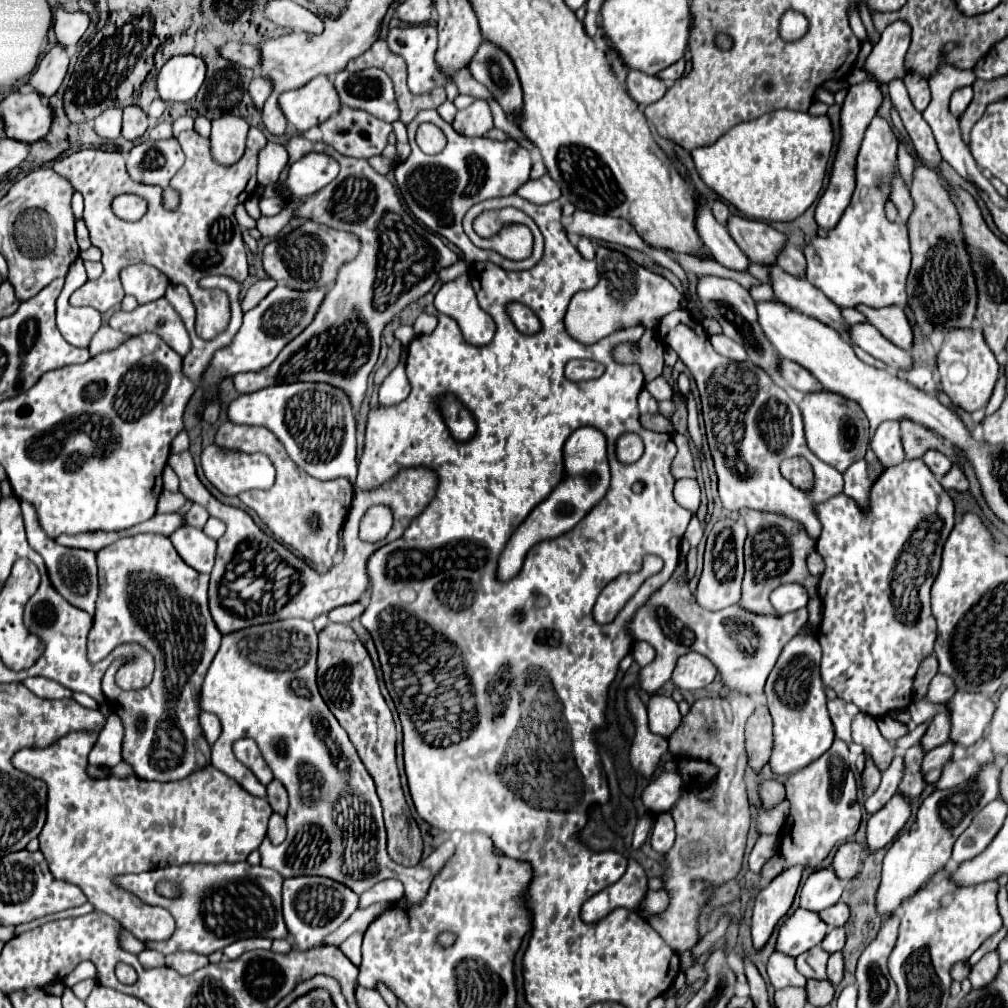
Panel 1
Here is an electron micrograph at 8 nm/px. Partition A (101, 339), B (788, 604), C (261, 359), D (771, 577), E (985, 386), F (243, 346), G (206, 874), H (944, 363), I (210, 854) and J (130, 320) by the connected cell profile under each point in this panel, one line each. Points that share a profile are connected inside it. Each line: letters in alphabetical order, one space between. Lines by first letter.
A
B
C F
D
E H
G
I
J

